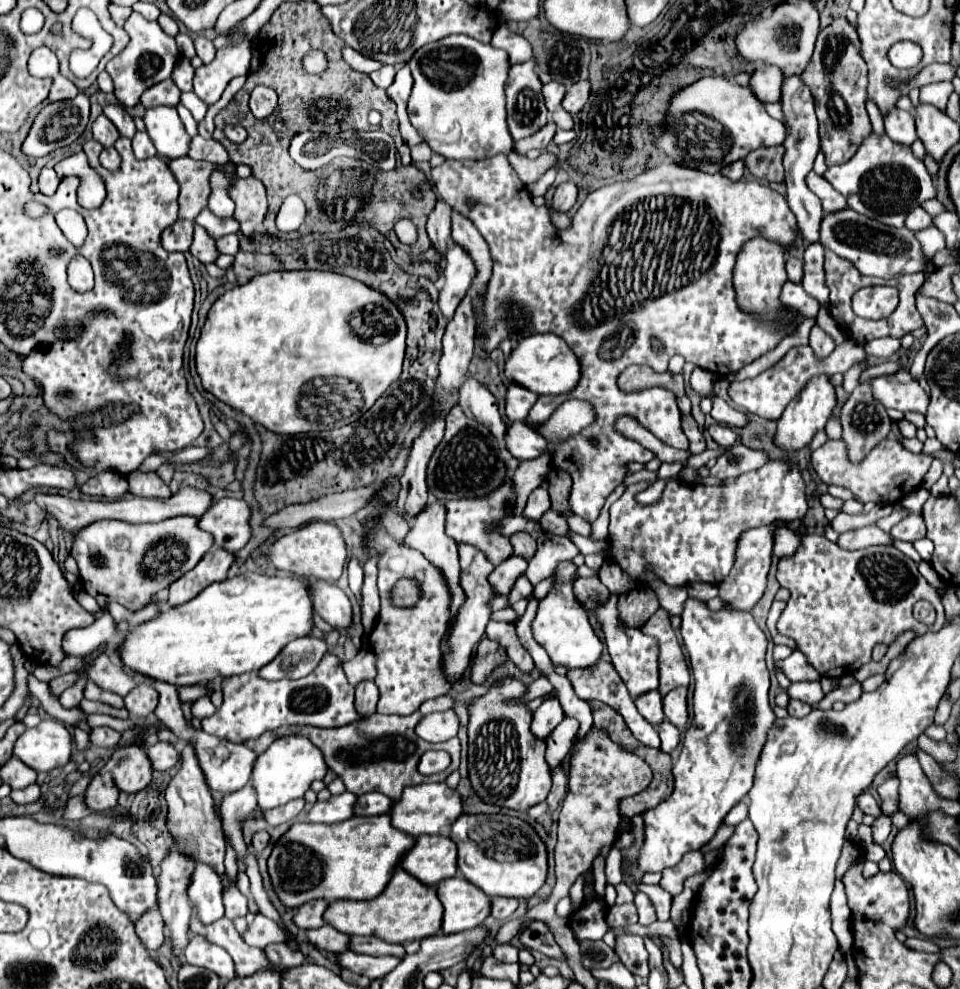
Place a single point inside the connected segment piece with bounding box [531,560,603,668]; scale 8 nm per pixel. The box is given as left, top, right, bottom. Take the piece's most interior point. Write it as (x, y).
(561, 626)

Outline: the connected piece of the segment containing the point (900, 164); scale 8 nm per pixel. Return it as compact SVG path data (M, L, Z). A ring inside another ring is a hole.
M875 132L863 140L863 146L849 162L831 166L825 172L825 180L845 196L849 208L895 228L905 224L911 210L937 196L925 164L913 156L911 148L891 142L889 136L879 138Z

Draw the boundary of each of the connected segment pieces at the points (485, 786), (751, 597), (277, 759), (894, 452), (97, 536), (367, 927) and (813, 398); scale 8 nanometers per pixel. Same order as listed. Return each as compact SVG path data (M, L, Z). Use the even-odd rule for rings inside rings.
M503 678L487 696L469 708L469 780L477 796L485 804L499 808L527 812L531 806L543 802L551 788L551 776L545 762L545 742L531 736L531 714L525 704L505 706L507 698L523 696L521 680Z
M775 520L767 526L759 526L757 530L747 530L747 534L743 534L743 538L739 540L739 550L737 550L737 560L735 566L731 568L729 576L717 584L719 588L719 596L723 600L727 600L731 604L731 608L737 610L751 610L755 606L755 602L761 598L765 584L767 584L767 574L771 568L771 558L773 558L773 544L775 544L775 530L787 526L787 522L783 520Z
M299 736L277 738L263 754L257 756L253 766L251 784L257 790L257 806L261 810L271 810L287 804L289 800L301 798L307 792L309 784L313 780L321 780L325 772L327 772L327 766L323 762L323 754L319 752L319 748L311 746L309 740Z
M827 440L811 456L813 470L825 484L849 488L855 494L855 498L863 504L869 500L873 500L877 504L895 504L907 492L921 486L923 476L927 474L931 462L933 462L933 456L913 454L907 448L903 448L901 442L897 442L897 440L883 440L875 450L871 450L871 454L867 454L867 458L863 458L863 462L859 466L849 462L843 440Z
M175 516L155 524L103 520L83 528L75 536L71 556L77 560L85 588L93 592L101 606L105 602L119 602L127 610L137 612L145 608L159 590L195 568L213 542L213 536L199 528L199 518L195 516Z
M397 868L393 878L389 880L383 894L373 900L343 900L331 902L325 912L325 922L337 928L343 934L351 936L375 936L385 942L405 944L411 940L423 940L425 936L439 932L439 918L443 916L443 906L439 906L439 898L435 888L429 888L403 868Z
M829 374L813 376L805 384L805 388L799 392L799 396L793 402L789 402L789 406L783 412L783 416L779 418L777 434L775 434L775 444L781 446L785 454L791 454L793 450L799 450L799 448L807 446L811 442L813 434L817 430L825 428L835 402L837 402L837 394L835 394L835 386L831 384L831 376Z

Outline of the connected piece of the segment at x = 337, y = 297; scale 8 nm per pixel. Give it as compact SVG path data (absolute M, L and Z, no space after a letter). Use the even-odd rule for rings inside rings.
M295 270L295 272L267 272L261 276L251 278L247 284L237 286L229 292L225 292L209 310L207 322L201 328L199 336L199 358L195 354L197 372L201 376L203 388L211 394L215 394L225 404L241 410L245 416L253 418L257 424L263 424L271 432L279 434L299 434L299 432L311 432L311 430L333 430L341 428L345 424L355 422L363 416L365 410L369 410L377 398L383 396L383 392L401 376L403 356L405 356L405 340L407 340L407 324L399 308L381 292L375 290L359 280L353 280L345 274L337 274L331 270Z

